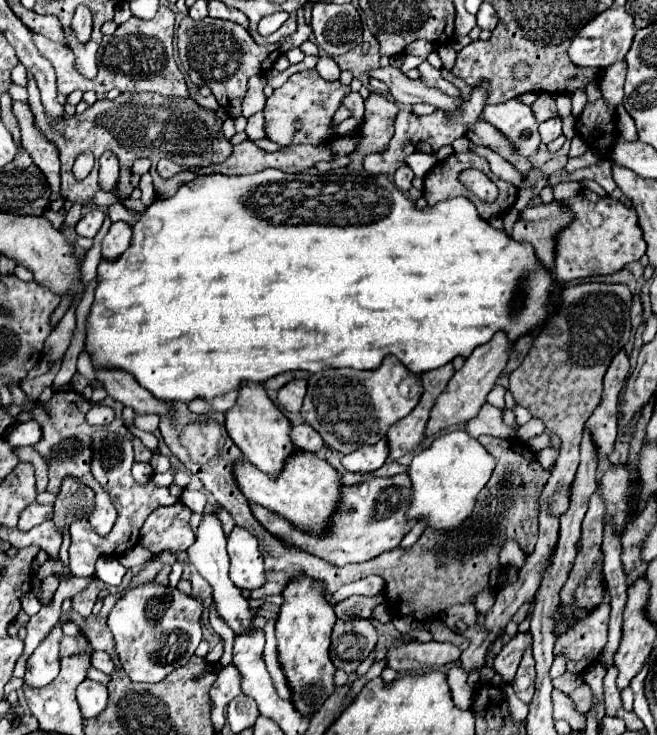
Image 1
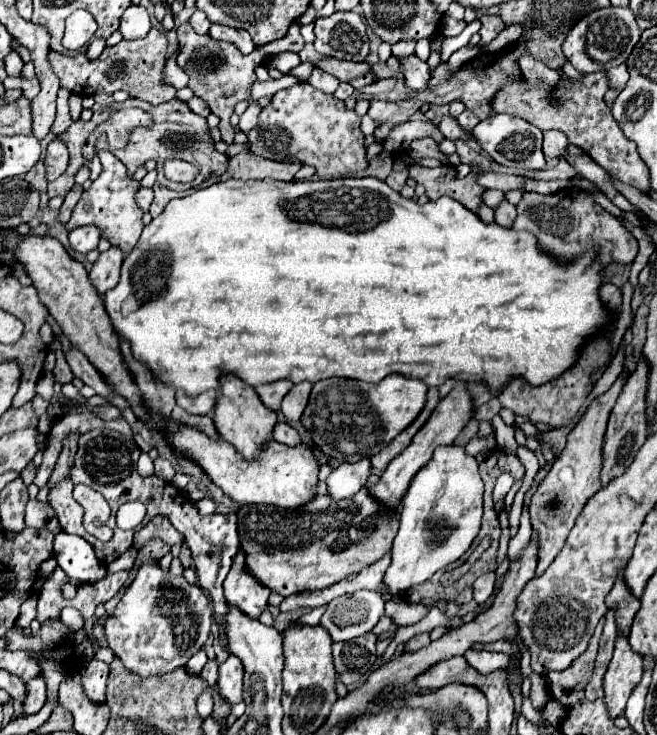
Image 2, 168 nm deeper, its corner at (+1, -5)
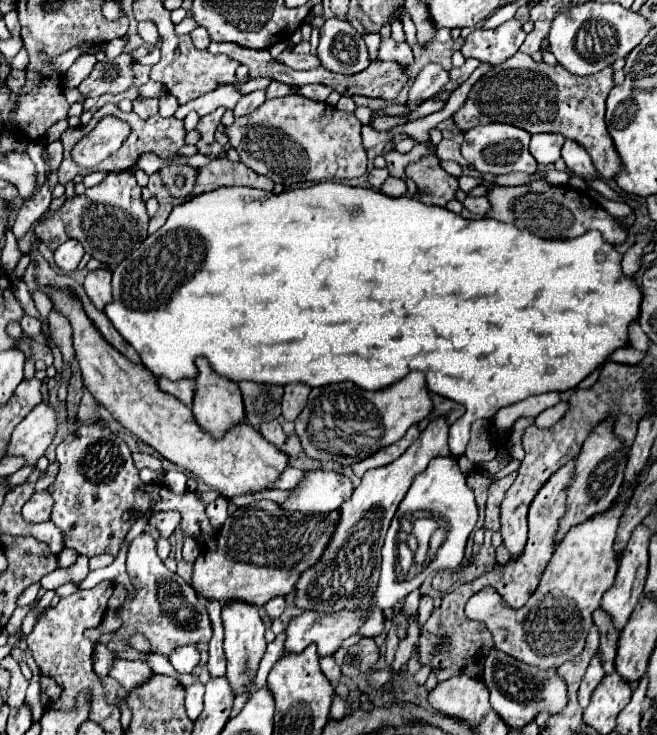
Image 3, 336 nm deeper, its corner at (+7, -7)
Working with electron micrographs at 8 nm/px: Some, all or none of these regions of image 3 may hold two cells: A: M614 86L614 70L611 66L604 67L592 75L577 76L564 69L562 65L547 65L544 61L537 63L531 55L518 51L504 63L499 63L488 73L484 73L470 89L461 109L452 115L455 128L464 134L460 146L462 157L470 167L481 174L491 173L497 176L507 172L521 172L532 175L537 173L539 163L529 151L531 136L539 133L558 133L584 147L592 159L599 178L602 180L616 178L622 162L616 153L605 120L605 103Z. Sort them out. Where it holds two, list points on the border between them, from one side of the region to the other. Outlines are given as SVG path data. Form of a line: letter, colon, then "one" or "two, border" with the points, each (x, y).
A: two, border (463, 133), (480, 124), (506, 122), (523, 128), (530, 136)

